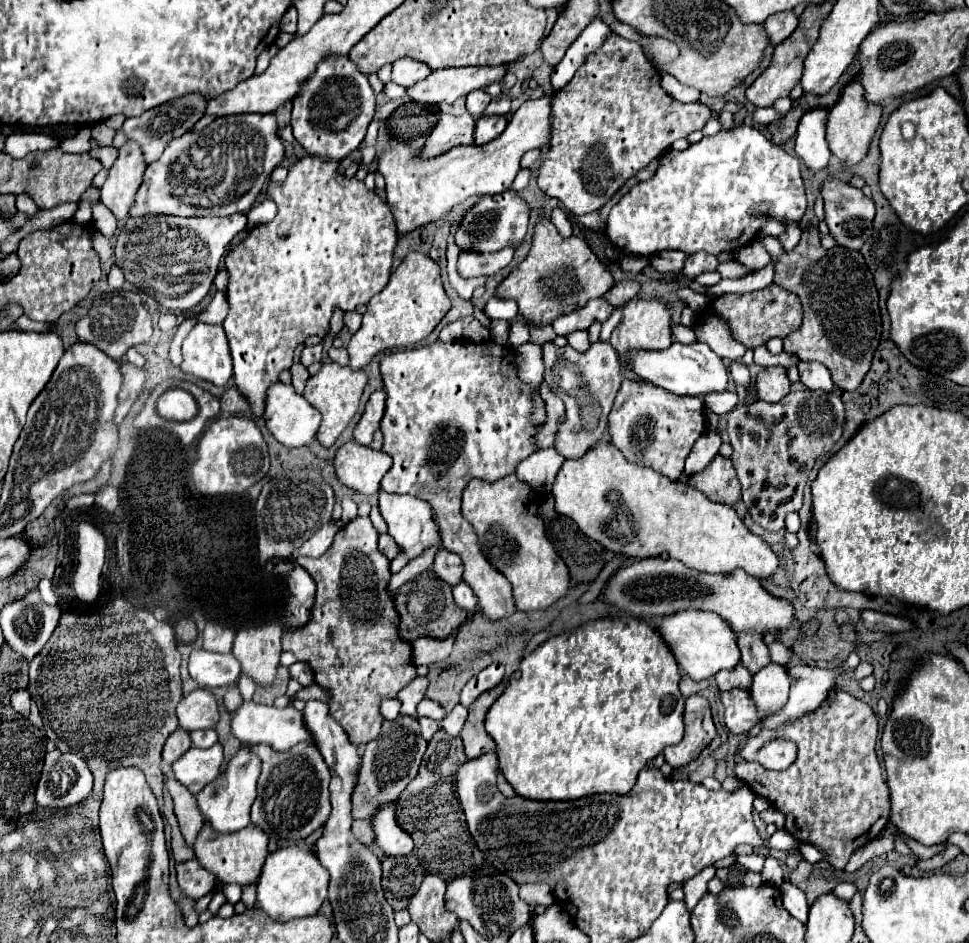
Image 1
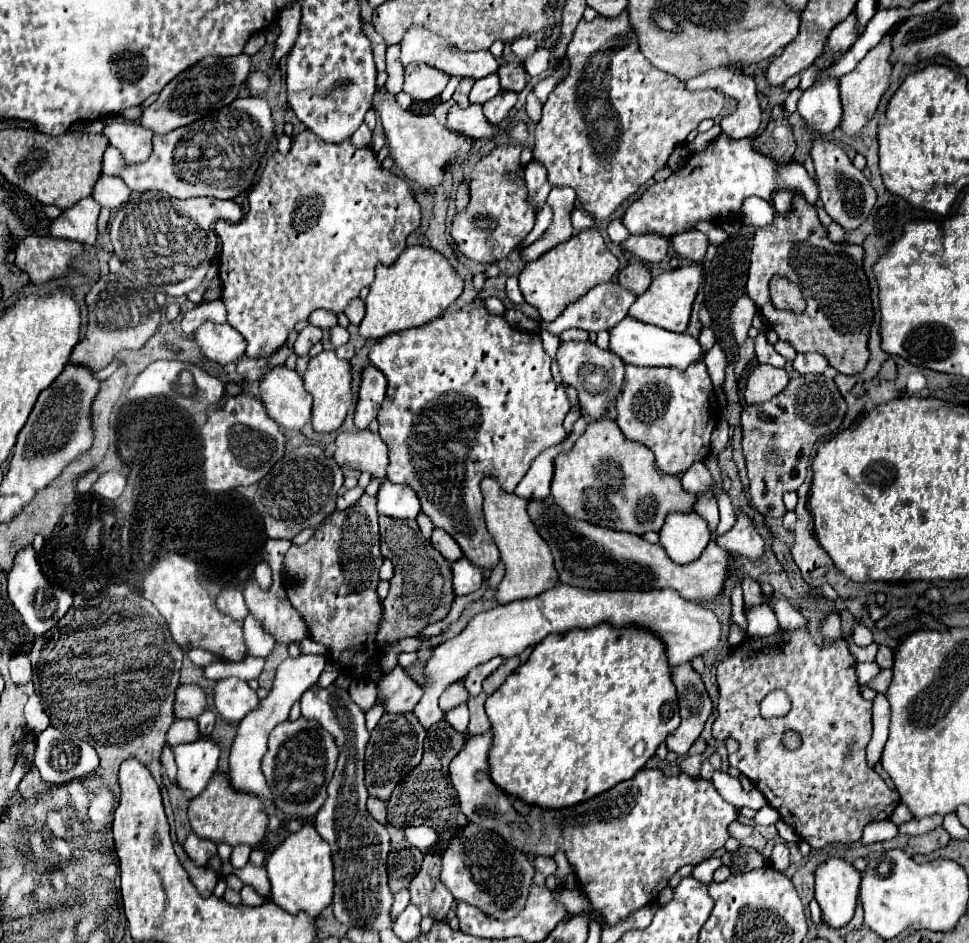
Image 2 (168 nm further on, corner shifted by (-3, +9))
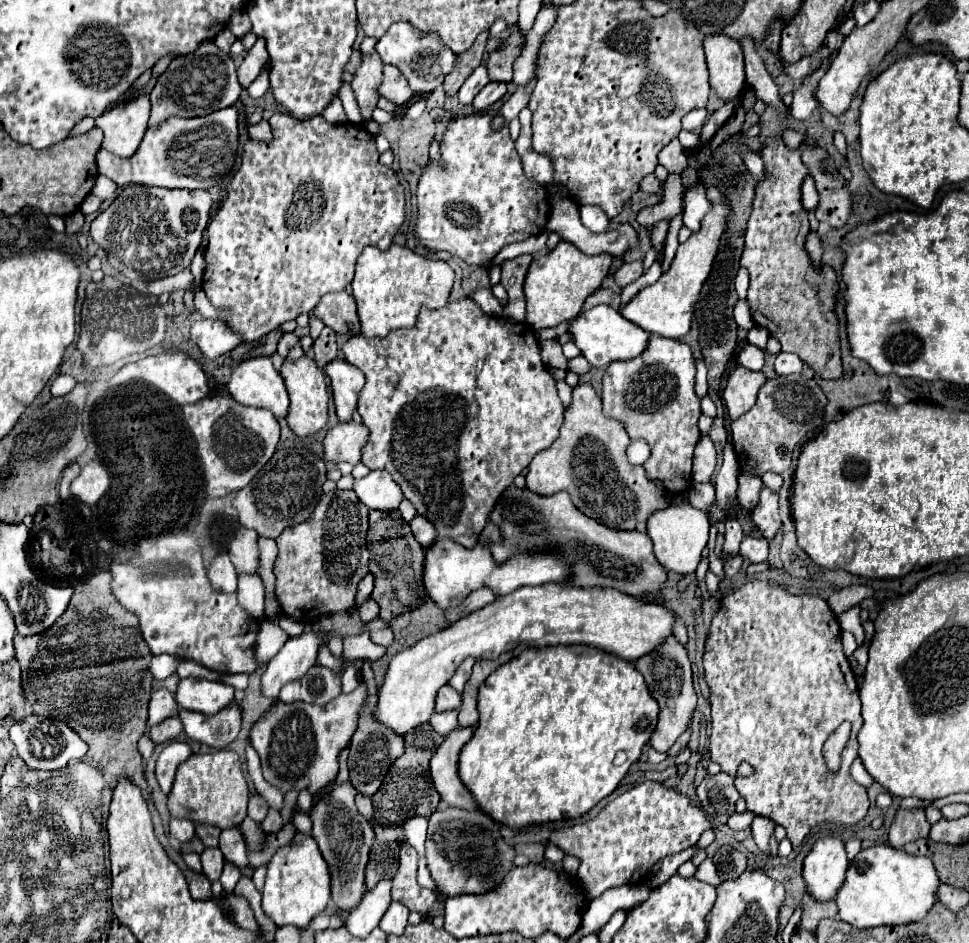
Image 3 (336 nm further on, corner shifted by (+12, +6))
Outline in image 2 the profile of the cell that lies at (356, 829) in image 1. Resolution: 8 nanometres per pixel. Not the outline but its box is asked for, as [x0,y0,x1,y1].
[367,797,387,823]

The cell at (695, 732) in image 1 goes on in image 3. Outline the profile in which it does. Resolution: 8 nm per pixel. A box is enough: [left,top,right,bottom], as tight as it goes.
[636,638,696,752]

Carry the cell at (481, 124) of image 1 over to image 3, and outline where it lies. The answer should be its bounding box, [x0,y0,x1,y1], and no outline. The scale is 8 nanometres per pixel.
[472,82,506,112]

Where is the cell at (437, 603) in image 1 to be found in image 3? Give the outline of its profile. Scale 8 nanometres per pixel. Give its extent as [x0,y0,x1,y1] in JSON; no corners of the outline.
[368,512,426,624]

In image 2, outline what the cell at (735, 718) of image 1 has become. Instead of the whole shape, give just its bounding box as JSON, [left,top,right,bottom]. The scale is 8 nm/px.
[713,629,899,849]

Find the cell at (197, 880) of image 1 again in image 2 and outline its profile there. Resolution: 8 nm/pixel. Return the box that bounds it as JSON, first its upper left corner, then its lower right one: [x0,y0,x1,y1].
[183,831,217,865]

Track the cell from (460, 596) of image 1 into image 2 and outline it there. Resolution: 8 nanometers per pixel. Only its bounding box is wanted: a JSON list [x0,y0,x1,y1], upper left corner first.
[451,557,483,595]

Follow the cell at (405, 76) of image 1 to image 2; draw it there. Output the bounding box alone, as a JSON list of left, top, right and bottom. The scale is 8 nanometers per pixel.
[401,27,499,79]

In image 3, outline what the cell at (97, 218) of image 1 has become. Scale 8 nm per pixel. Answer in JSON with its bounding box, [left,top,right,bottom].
[90,176,116,200]

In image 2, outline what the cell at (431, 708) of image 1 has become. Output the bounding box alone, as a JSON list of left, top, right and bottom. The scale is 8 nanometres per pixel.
[439,681,469,711]

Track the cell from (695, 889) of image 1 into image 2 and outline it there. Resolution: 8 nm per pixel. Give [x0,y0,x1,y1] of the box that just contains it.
[693,857,721,883]

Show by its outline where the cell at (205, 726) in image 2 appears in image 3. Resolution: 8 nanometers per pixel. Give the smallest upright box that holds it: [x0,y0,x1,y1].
[178,704,242,748]

